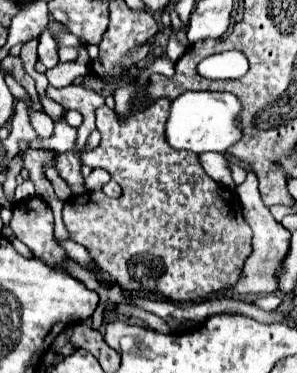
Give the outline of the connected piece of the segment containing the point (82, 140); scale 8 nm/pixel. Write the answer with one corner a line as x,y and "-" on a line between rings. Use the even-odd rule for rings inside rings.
48,86
46,96
64,106
66,110
78,110
84,116
84,124
78,128
76,138
76,146
84,148
90,132
94,130
94,112
104,104
104,96
84,86
66,86
66,88

